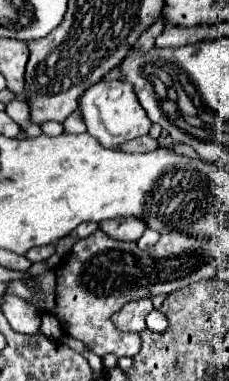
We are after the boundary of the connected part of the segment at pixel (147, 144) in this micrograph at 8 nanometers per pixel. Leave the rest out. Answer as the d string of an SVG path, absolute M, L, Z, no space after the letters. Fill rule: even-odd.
M140 136L140 138L134 138L130 142L124 142L120 146L122 152L150 152L150 150L156 150L158 148L158 140L154 140L152 136Z

